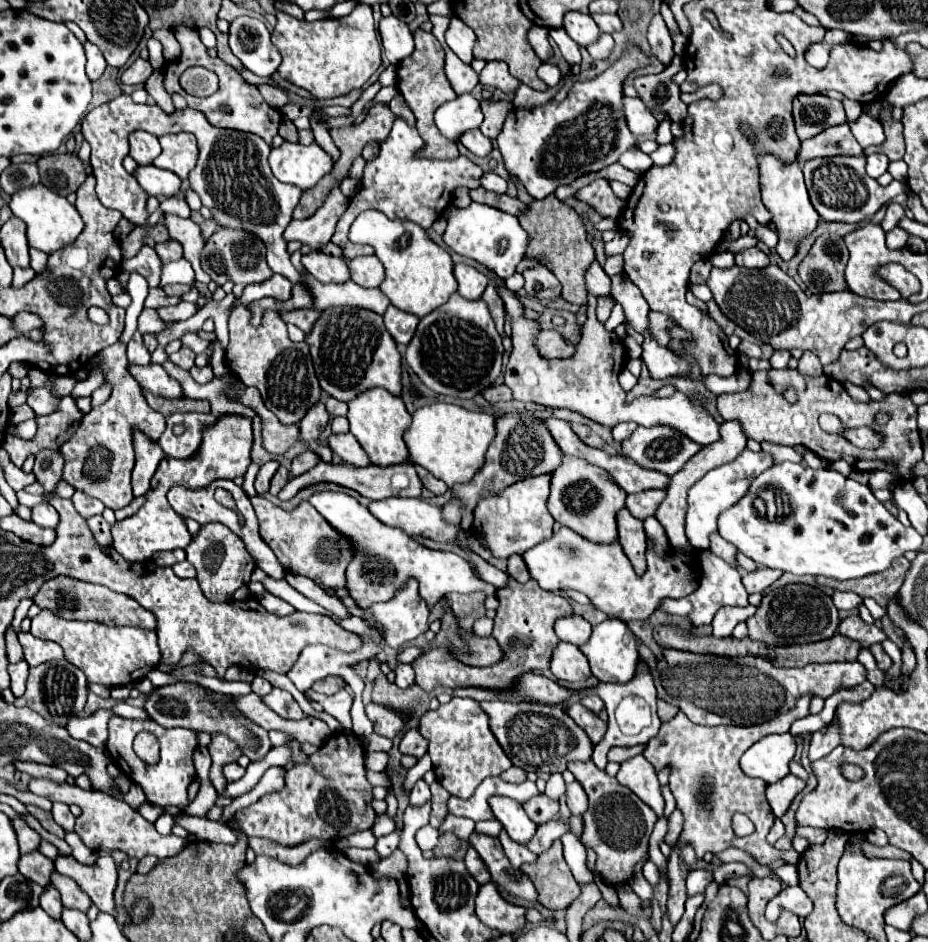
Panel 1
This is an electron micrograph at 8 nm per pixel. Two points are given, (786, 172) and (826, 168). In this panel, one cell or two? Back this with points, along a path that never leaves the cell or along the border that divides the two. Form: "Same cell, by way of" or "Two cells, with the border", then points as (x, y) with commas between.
Two cells, with the border (802, 163), (804, 182), (807, 186), (807, 191), (809, 192), (811, 203), (813, 204), (813, 207), (815, 207), (817, 213), (819, 213), (823, 221)

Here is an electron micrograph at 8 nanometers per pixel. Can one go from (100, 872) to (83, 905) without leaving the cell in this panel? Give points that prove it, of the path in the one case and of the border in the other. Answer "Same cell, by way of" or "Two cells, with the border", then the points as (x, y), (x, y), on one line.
Two cells, with the border (54, 870), (57, 870), (65, 877), (73, 879), (81, 888), (81, 891), (84, 891), (94, 904)

